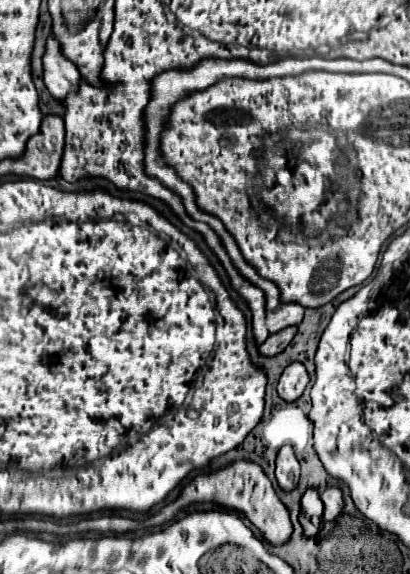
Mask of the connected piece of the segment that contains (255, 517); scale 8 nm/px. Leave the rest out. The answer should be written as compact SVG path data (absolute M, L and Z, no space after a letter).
M234 460L216 472L198 474L190 484L186 484L182 488L182 492L178 494L178 498L174 502L166 504L150 520L152 520L152 524L164 524L164 522L172 520L178 510L182 510L184 506L188 506L192 502L214 502L214 504L242 512L262 532L262 536L270 544L284 544L292 534L292 524L290 524L290 516L288 516L286 506L276 496L272 482L264 474L264 470L252 460Z

